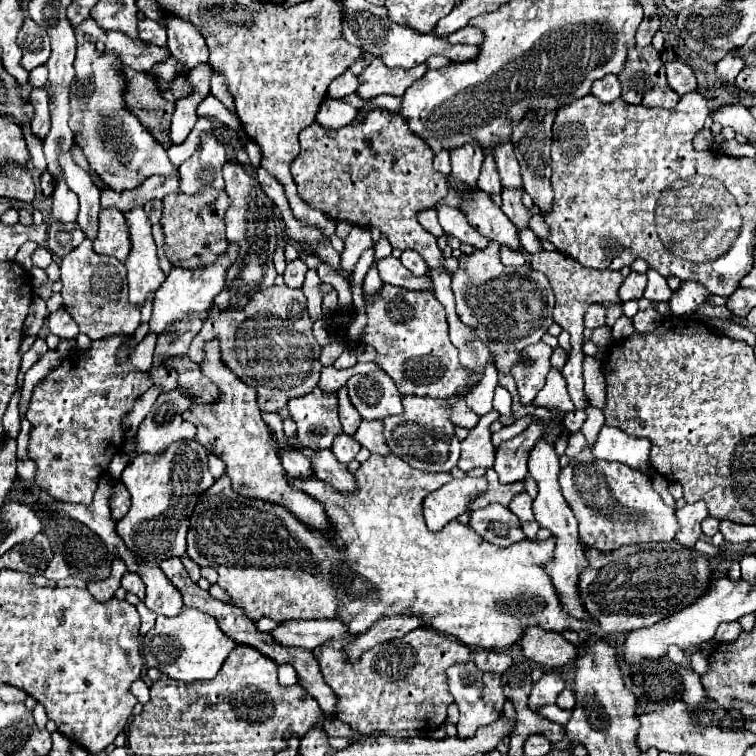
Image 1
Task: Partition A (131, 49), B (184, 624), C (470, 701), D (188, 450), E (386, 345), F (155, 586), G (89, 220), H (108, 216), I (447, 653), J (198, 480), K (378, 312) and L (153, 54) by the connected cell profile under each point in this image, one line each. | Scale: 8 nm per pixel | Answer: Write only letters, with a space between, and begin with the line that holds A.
A L
B
C
D J
E K
F
G
H
I

